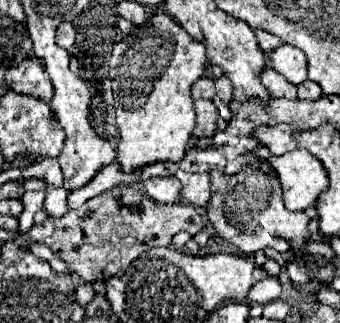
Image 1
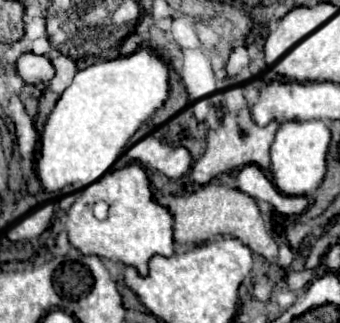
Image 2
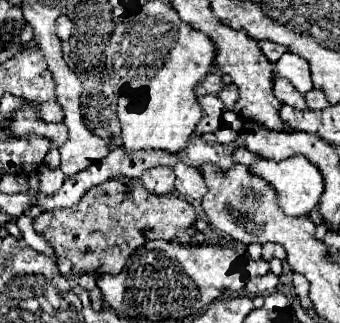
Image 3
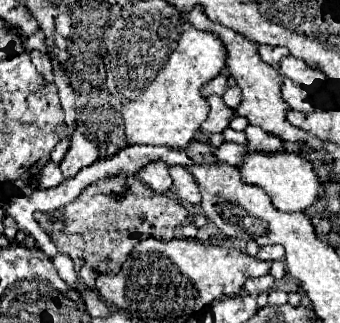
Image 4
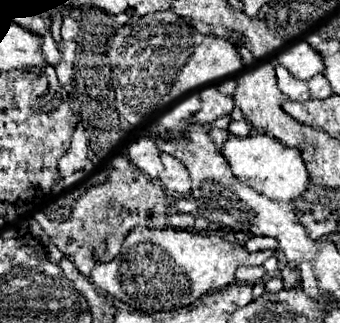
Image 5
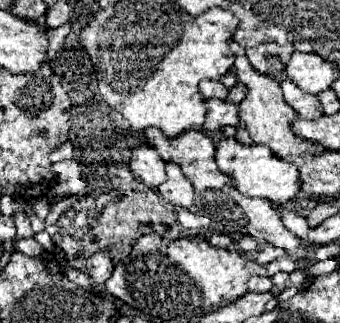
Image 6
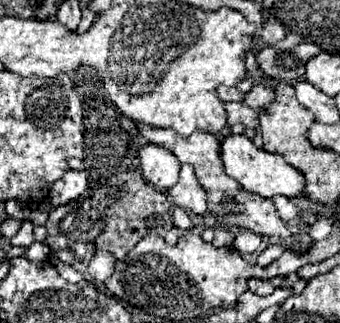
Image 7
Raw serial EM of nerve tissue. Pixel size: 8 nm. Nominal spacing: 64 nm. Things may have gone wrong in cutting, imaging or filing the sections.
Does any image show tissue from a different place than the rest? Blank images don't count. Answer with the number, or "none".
2

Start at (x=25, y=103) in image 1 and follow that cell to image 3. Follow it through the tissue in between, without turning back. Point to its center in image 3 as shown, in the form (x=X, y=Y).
(x=19, y=118)

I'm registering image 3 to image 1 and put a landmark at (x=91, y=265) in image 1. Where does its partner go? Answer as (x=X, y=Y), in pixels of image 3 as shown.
(x=89, y=258)

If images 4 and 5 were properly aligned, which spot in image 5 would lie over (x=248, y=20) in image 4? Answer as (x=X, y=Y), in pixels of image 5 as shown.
(x=257, y=34)

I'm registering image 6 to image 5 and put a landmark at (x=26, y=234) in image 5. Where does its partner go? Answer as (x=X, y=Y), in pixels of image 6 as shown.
(x=41, y=249)

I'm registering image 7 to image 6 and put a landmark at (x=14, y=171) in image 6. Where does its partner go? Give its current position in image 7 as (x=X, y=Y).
(x=14, y=174)

